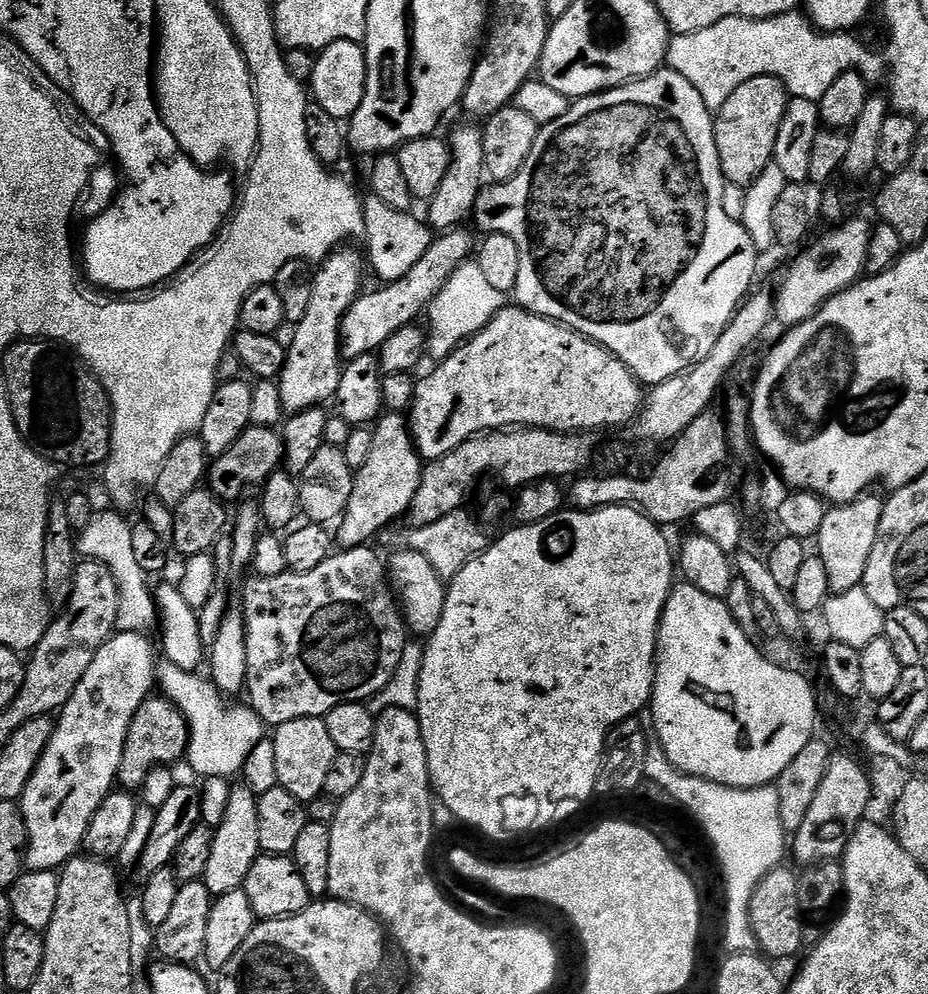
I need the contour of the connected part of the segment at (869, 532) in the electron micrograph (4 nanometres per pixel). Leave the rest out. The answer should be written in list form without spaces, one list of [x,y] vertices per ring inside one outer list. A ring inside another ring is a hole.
[[[865,494],[848,504],[829,507],[824,513],[814,545],[822,566],[826,568],[829,593],[854,590],[864,583],[866,562],[870,562],[870,550],[874,550],[874,538],[878,538],[878,522],[884,509],[884,500],[872,495]]]

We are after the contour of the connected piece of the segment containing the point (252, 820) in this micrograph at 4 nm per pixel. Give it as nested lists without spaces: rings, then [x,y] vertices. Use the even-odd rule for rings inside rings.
[[[246,786],[239,787],[233,787],[229,791],[226,814],[214,829],[214,850],[210,850],[210,863],[206,865],[203,878],[204,885],[212,891],[213,897],[244,888],[248,883],[248,876],[262,855],[258,842],[258,797]]]

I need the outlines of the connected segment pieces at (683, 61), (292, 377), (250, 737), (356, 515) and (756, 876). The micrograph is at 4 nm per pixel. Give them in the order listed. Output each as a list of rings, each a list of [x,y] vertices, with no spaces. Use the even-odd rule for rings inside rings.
[[[799,11],[771,16],[765,20],[731,16],[722,18],[722,22],[714,22],[714,26],[706,30],[698,30],[681,36],[673,35],[668,41],[666,64],[678,74],[682,74],[682,78],[686,78],[686,82],[690,82],[690,86],[694,86],[698,94],[702,94],[702,102],[706,102],[706,106],[713,110],[720,109],[738,86],[762,75],[776,76],[780,79],[785,84],[789,97],[819,102],[822,94],[826,94],[826,90],[834,86],[834,78],[842,74],[859,70],[865,77],[873,78],[872,76],[880,72],[879,58],[856,37],[856,34],[848,30],[821,32],[814,27],[807,15]]]
[[[341,246],[323,261],[315,269],[312,277],[312,289],[310,290],[310,307],[306,310],[302,322],[294,326],[294,342],[286,350],[286,362],[282,374],[278,378],[278,385],[281,396],[281,406],[285,413],[305,412],[311,408],[318,408],[335,401],[338,382],[342,371],[342,361],[340,358],[340,323],[342,318],[350,310],[350,306],[362,294],[360,283],[364,280],[364,268],[366,272],[366,260],[360,256],[352,246]]]
[[[167,662],[157,667],[156,684],[188,724],[186,764],[200,776],[216,776],[212,778],[243,773],[250,750],[266,736],[266,725],[260,715],[247,703],[229,702],[211,679],[204,677],[203,680],[200,674],[178,670],[178,666]]]
[[[385,411],[380,419],[375,421],[371,434],[370,455],[366,457],[366,463],[363,466],[355,469],[350,490],[350,502],[346,502],[344,515],[338,521],[340,529],[334,532],[335,543],[344,550],[367,545],[387,524],[394,523],[399,516],[401,519],[407,513],[408,507],[412,505],[414,494],[418,492],[420,485],[422,461],[420,453],[416,450],[416,443],[412,441],[409,417],[403,412]]]
[[[661,744],[652,746],[646,777],[651,783],[662,782],[676,798],[684,800],[698,819],[710,830],[722,862],[726,866],[728,890],[730,890],[730,915],[722,918],[724,946],[733,955],[748,954],[755,945],[749,918],[752,896],[759,882],[774,868],[779,867],[784,852],[788,850],[788,836],[778,819],[778,794],[773,785],[756,788],[734,788],[708,779],[686,775],[666,758]]]

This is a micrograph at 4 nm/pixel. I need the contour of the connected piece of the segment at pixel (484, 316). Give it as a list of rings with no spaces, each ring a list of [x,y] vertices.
[[[465,262],[458,270],[454,270],[454,274],[442,286],[442,290],[432,299],[426,313],[427,332],[426,332],[426,352],[429,357],[433,356],[433,361],[439,362],[445,360],[454,349],[459,348],[465,340],[471,340],[476,333],[486,327],[492,317],[496,316],[503,308],[506,307],[505,293],[494,290],[494,286],[490,286],[489,280],[482,275],[482,270],[475,262]]]

